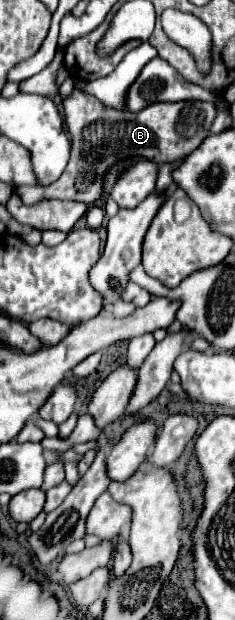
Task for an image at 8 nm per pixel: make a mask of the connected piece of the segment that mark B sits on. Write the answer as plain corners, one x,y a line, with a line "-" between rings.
74,88
70,96
64,96
64,114
66,114
66,126
72,136
72,158
68,162
68,168
64,174
48,184
48,186
16,186
20,192
20,198
26,204
34,204
42,198
60,198
60,200
78,200
84,204
92,204
102,194
102,176
118,160
140,156
148,158
160,164
176,162
184,156
188,156
192,150
196,150
206,134
210,132
210,126
216,118
216,108
208,102
158,102
150,104
148,108
140,112
112,112
112,108
104,108
94,96
88,96
86,92

